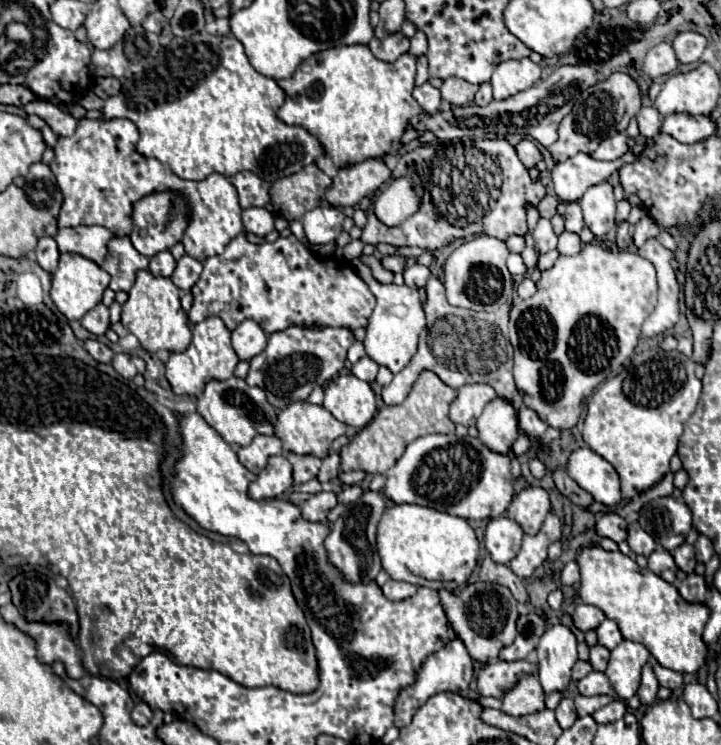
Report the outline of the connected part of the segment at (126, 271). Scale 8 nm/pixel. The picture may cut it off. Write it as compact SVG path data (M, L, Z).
M114 236L108 242L108 254L102 268L110 274L110 288L114 292L124 290L128 292L134 284L134 276L138 270L148 268L148 258L142 256L130 242L128 236L118 238Z

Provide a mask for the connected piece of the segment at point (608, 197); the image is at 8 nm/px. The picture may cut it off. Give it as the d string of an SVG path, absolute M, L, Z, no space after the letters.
M610 182L590 186L584 194L584 220L596 238L616 228L616 200Z

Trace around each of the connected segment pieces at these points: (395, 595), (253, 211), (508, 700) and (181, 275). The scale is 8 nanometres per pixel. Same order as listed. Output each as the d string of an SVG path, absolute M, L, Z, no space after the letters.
M388 580L384 586L382 586L382 592L388 600L404 600L404 598L410 598L416 594L416 586L414 584L408 584L408 582L398 582L398 580Z
M260 206L242 210L242 222L244 222L246 232L256 234L260 238L264 238L266 234L270 234L274 230L274 214Z
M522 676L520 682L502 698L502 712L524 716L544 710L544 690L536 676Z
M184 254L180 260L178 260L178 266L172 274L172 282L180 288L180 290L190 290L194 286L194 282L198 280L202 272L202 262Z

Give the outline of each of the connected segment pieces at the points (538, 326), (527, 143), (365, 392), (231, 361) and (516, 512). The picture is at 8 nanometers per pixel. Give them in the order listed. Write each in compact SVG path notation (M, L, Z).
M584 244L580 254L576 254L576 256L560 256L550 270L542 272L542 278L540 278L540 282L536 286L538 286L538 292L532 298L512 304L512 310L510 310L510 326L508 328L510 328L510 344L514 346L514 378L516 378L516 386L518 386L520 394L524 396L524 404L528 408L536 410L536 414L548 426L552 426L556 430L570 430L570 428L574 428L578 424L578 420L582 416L584 398L600 382L604 382L606 378L614 376L618 372L618 368L622 366L622 362L634 352L634 348L638 344L638 338L640 338L642 322L650 316L650 312L656 306L656 272L654 272L652 262L648 262L646 258L642 258L638 254L632 254L632 252L626 252L626 250L612 252L612 250L606 250L606 248L598 246L598 244Z
M522 140L522 142L516 146L516 152L518 152L520 162L522 162L528 170L530 170L530 168L536 170L536 164L542 160L542 154L540 154L538 146L536 146L532 140Z
M344 372L328 382L324 408L340 422L364 428L376 414L376 400L368 382L356 378L352 372Z
M212 316L192 328L192 344L178 354L170 354L166 362L166 378L176 394L198 396L204 390L208 380L228 380L234 376L234 368L238 364L238 356L230 344L230 330L220 322L220 318Z
M528 486L514 496L510 508L506 510L508 518L518 522L526 534L536 534L544 524L546 514L550 512L550 496L540 486Z

